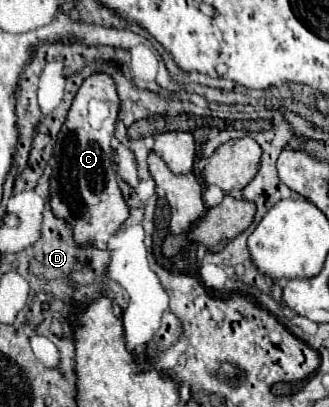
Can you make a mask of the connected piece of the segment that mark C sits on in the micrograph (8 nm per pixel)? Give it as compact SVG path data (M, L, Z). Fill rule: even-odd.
M93 74L93 76L91 76L91 78L87 78L87 80L85 80L85 82L83 82L83 84L81 84L81 88L79 88L79 92L77 92L77 96L75 96L75 100L73 100L73 104L71 104L71 110L69 110L69 114L67 114L67 120L65 120L65 122L63 122L63 126L61 126L61 130L59 130L59 134L57 134L57 144L55 144L55 160L57 160L57 166L55 166L55 168L53 168L53 176L51 176L51 178L49 178L49 204L51 204L51 212L53 212L53 214L55 214L55 216L57 216L57 218L61 218L61 220L65 220L65 222L67 222L67 224L71 224L71 228L73 228L73 240L75 240L75 244L77 244L77 246L79 246L79 248L99 248L99 250L105 250L105 248L107 248L107 242L109 242L109 238L111 238L111 236L113 236L113 234L115 234L115 232L117 232L117 230L119 230L119 226L121 226L121 224L123 224L123 222L125 222L125 220L127 220L127 216L129 216L129 208L127 208L127 204L125 204L125 200L123 200L123 196L121 196L121 190L119 190L119 184L117 184L117 176L115 176L115 164L113 164L113 154L111 154L111 152L113 152L113 150L111 150L111 138L113 138L113 130L115 130L115 120L117 120L117 112L119 112L119 96L117 96L117 92L115 92L115 84L113 84L113 80L111 80L111 78L109 78L109 76L107 76L107 74ZM91 102L99 102L99 106L101 106L101 112L99 112L99 114L93 114L93 110L91 110L91 106L93 106L93 104L91 104Z

